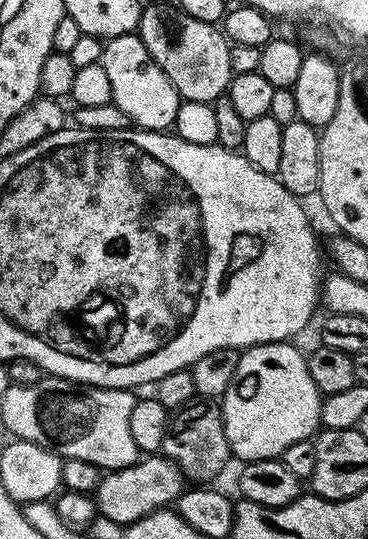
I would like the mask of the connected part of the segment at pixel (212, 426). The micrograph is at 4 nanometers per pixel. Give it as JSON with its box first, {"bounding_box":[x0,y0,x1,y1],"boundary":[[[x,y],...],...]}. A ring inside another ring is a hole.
{"bounding_box":[163,402,232,486],"boundary":[[[193,402],[179,409],[168,421],[168,433],[164,439],[163,455],[180,468],[189,481],[204,486],[214,479],[228,458],[232,456],[226,442],[224,413],[212,402]]]}

